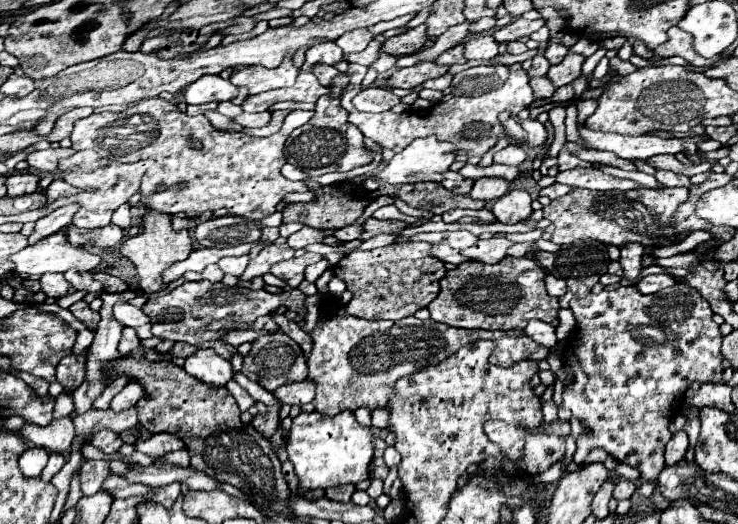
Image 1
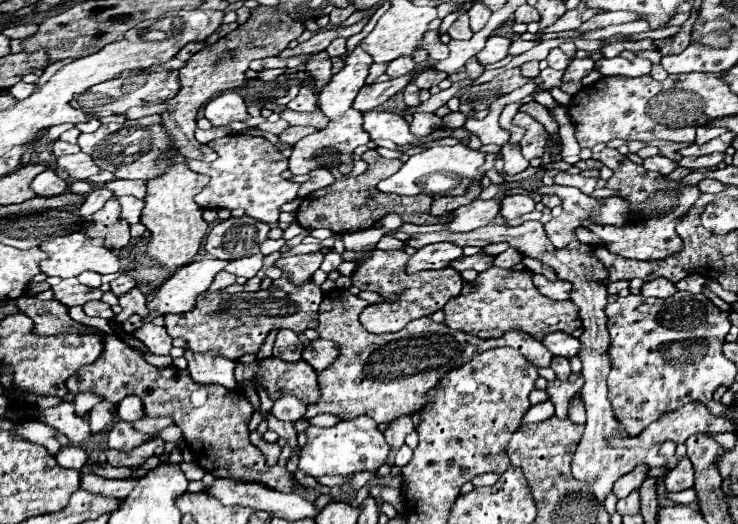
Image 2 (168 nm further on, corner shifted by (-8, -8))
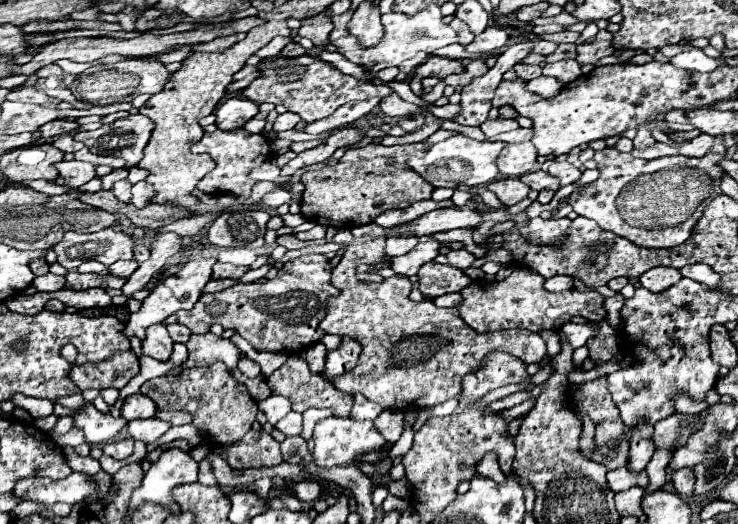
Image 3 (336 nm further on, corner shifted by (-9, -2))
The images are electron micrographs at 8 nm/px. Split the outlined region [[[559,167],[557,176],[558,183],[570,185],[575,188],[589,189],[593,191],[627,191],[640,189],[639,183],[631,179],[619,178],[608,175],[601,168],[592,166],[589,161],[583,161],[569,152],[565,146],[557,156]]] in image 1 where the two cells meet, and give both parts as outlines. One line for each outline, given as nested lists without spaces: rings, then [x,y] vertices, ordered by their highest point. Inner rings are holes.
[[[564,146],[563,149],[561,149],[560,153],[558,153],[557,166],[559,167],[558,171],[562,172],[574,169],[574,167],[578,166],[592,166],[592,163],[589,161],[583,161],[574,156]]]
[[[578,166],[568,171],[558,172],[555,179],[558,183],[598,192],[640,189],[639,183],[631,179],[608,175],[595,166]]]

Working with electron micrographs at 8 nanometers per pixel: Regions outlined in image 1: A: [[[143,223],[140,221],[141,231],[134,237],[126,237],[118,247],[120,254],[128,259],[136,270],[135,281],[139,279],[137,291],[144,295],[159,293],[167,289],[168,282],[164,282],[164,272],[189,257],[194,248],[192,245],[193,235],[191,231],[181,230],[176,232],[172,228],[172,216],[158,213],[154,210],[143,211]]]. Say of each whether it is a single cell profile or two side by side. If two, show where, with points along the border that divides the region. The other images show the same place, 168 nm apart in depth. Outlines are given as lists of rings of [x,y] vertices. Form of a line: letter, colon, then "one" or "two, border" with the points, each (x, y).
A: one

